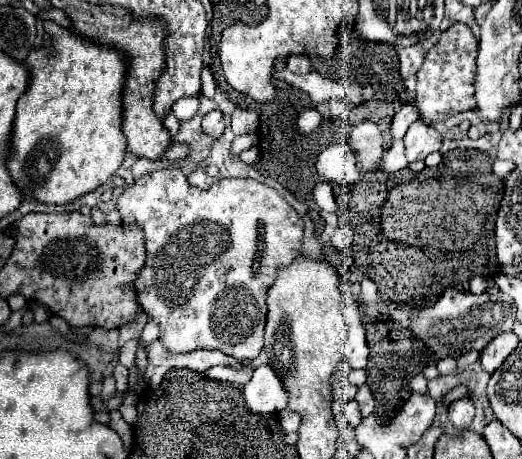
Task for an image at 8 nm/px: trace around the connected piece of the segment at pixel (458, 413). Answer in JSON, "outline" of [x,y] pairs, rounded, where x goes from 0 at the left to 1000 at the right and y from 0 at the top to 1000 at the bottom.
{"outline":[[[898,861],[887,869],[875,869],[860,887],[860,917],[868,930],[875,930],[883,939],[895,935],[895,926],[906,917],[906,904],[910,904],[910,887],[906,887]]]}

